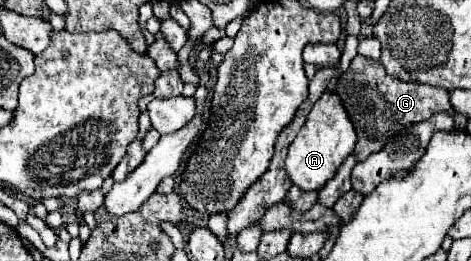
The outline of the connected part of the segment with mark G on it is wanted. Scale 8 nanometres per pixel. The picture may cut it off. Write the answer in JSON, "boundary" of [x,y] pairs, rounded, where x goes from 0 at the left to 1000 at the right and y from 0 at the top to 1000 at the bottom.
{"boundary":[[[754,215],[745,230],[741,268],[728,276],[720,314],[711,322],[711,352],[724,368],[762,521],[754,559],[758,613],[775,613],[792,582],[813,575],[826,529],[834,529],[864,483],[890,475],[928,429],[945,429],[958,444],[966,437],[949,345],[885,314],[851,314],[839,291],[826,291],[805,238],[792,238],[775,215]]]}

